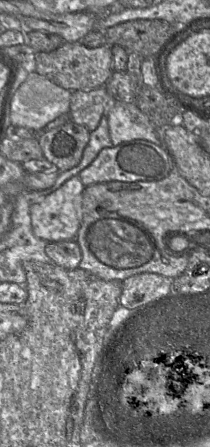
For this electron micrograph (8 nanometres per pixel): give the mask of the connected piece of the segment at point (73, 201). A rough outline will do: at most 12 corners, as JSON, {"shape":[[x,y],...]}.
{"shape":[[73,176],[30,208],[47,242],[76,240],[85,186]]}

